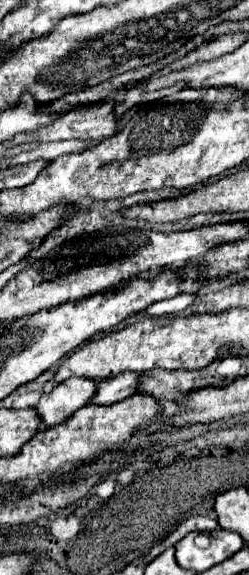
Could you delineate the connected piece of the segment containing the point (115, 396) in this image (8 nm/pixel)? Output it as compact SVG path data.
M123 372L119 376L115 376L115 378L103 380L97 386L93 402L109 406L109 404L131 398L135 392L139 392L139 374L137 372Z

